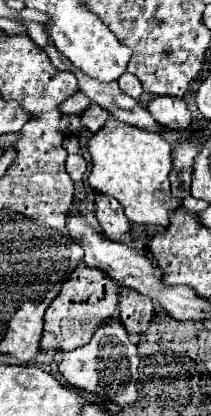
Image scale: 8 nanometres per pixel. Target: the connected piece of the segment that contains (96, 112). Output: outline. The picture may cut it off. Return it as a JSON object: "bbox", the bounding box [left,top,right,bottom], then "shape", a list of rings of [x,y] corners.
{"bbox":[80,104,108,132],"shape":[[[90,104],[82,114],[80,114],[80,122],[86,126],[86,130],[88,132],[98,132],[102,126],[104,126],[104,122],[108,120],[108,112],[106,110],[102,110],[98,104]]]}

